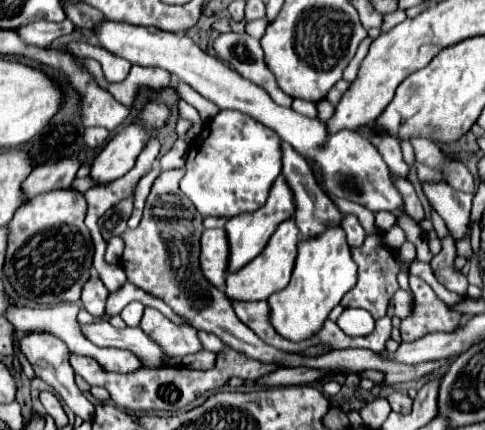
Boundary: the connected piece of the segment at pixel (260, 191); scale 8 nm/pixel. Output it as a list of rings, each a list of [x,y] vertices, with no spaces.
[[[221,111],[191,141],[181,191],[203,217],[235,217],[265,205],[271,185],[281,173],[281,137],[241,111]]]

